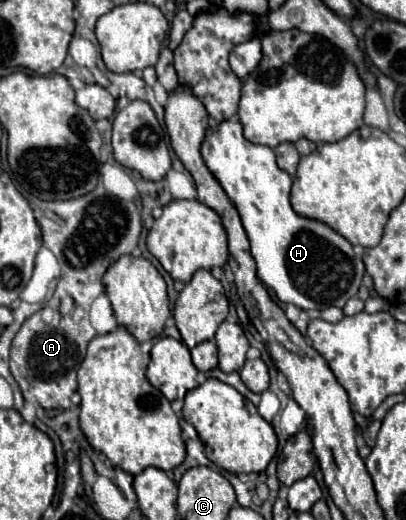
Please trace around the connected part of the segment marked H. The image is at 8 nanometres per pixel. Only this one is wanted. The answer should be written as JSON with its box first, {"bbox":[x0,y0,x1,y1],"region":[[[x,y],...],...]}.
{"bbox":[202,119,364,311],"region":[[[228,119],[208,131],[208,135],[202,143],[202,159],[240,213],[242,225],[250,239],[250,251],[256,261],[260,281],[266,287],[270,287],[282,303],[296,305],[304,311],[324,311],[328,307],[342,309],[348,299],[356,297],[358,287],[364,277],[362,259],[354,253],[352,245],[342,235],[338,235],[334,229],[330,229],[328,225],[324,225],[320,221],[306,219],[306,217],[300,217],[298,213],[294,213],[294,209],[290,205],[292,179],[286,171],[278,169],[276,155],[270,147],[254,145],[254,143],[246,141],[242,135],[240,121]]]}

